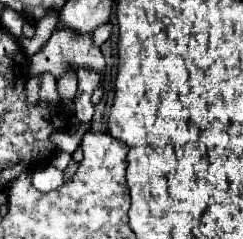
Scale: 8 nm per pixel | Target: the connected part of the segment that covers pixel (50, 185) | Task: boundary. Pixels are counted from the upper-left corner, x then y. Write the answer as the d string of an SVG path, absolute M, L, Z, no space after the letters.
M53 164L39 166L37 172L33 172L33 186L35 186L39 192L51 192L51 190L55 190L57 186L63 186L63 182L65 182L63 170L55 168Z

